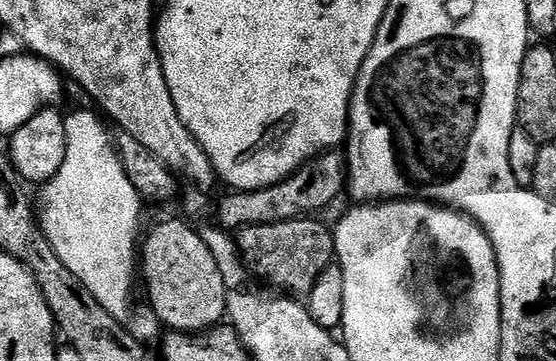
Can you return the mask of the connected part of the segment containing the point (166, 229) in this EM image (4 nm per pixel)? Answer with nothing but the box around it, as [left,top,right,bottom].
[141,221,227,334]

